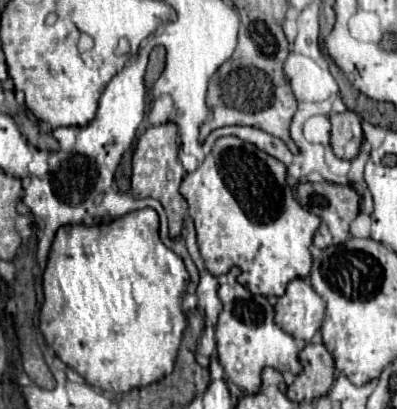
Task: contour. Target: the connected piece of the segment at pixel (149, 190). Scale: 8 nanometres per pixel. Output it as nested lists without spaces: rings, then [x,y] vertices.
[[[164,123],[156,127],[148,127],[136,143],[134,151],[134,163],[132,163],[132,191],[136,197],[144,193],[144,197],[154,197],[162,203],[162,207],[168,213],[170,223],[170,235],[178,237],[182,231],[182,219],[188,209],[184,197],[178,193],[180,181],[186,175],[180,159],[178,159],[178,127],[176,123]]]

